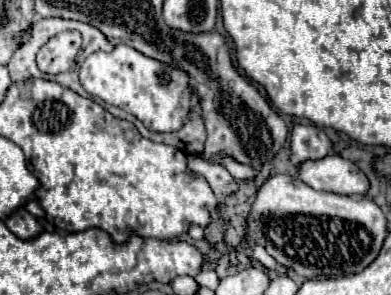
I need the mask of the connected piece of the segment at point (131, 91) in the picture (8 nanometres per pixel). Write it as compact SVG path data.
M116 45L110 53L90 55L80 67L80 83L90 95L136 115L150 131L176 131L184 125L188 111L196 109L196 95L186 85L188 75L128 45Z

